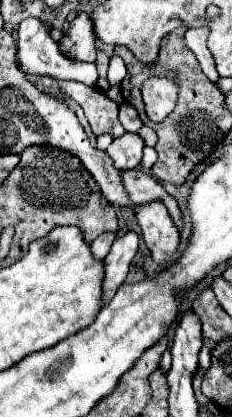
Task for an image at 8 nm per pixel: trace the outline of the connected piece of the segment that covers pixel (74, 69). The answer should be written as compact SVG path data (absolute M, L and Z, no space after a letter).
M35 17L25 19L17 29L17 37L19 37L17 39L17 65L21 67L21 71L27 75L27 79L33 85L37 85L39 77L55 77L55 79L81 81L89 87L95 87L95 83L97 83L95 63L77 63L77 61L69 61L67 57L63 57L57 49L57 43L49 35L47 25L41 19L35 19Z

